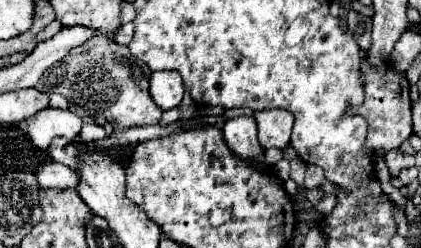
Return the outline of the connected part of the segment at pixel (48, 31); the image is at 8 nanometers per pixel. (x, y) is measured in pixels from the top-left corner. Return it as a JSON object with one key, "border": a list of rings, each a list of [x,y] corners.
{"border":[[[55,19],[37,34],[36,44],[38,44],[38,42],[42,42],[42,40],[47,40],[48,38],[51,38],[61,28],[62,28],[62,24]]]}

